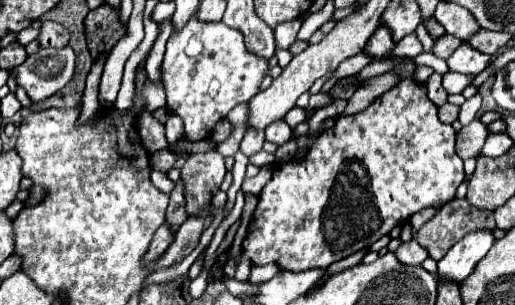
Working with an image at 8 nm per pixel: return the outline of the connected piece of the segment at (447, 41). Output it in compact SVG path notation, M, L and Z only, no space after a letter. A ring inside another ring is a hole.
M444 34L444 36L440 36L440 38L434 42L434 46L432 46L432 54L438 56L438 58L444 58L444 60L446 60L446 58L460 46L460 42L462 42L462 40L458 40L458 38L450 36L450 34Z

